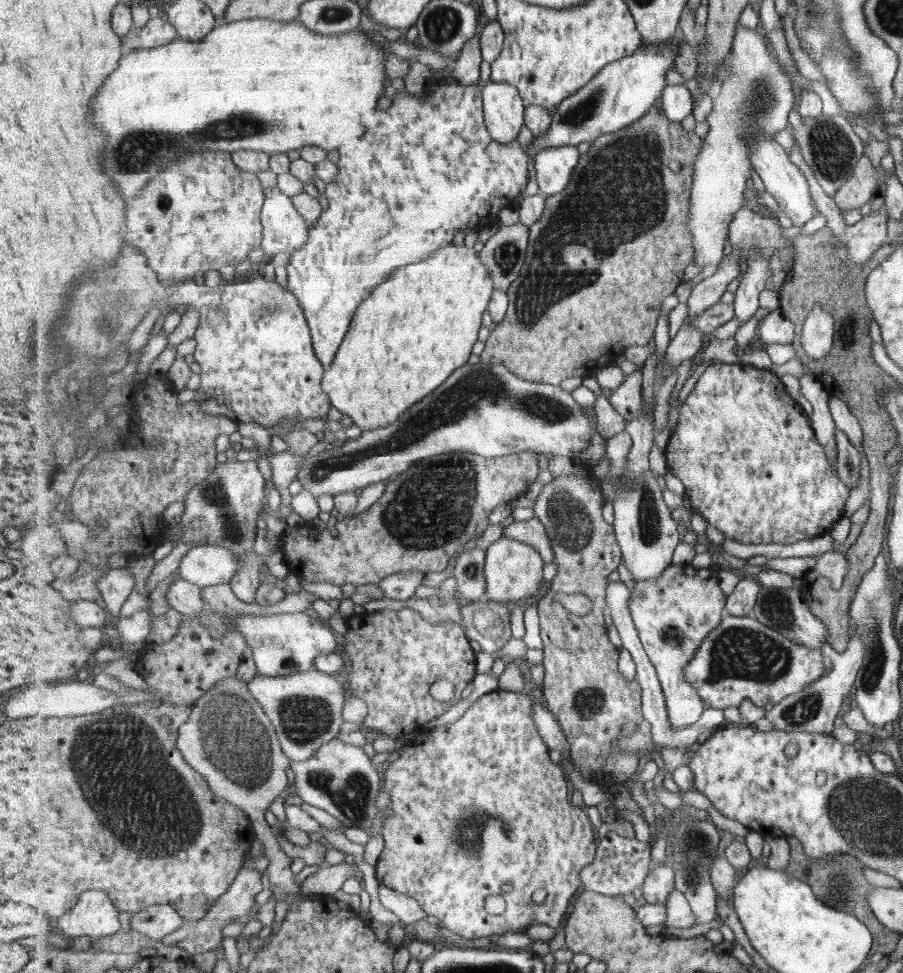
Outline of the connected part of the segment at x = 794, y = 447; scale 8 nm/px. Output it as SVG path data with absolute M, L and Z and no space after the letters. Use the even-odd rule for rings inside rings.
M719 361L709 364L703 371L694 389L680 408L678 424L672 432L664 456L666 457L667 471L684 482L686 495L689 496L691 504L700 513L700 516L709 524L717 526L728 539L735 539L737 542L744 542L748 545L790 545L807 539L830 537L833 523L843 517L847 499L851 497L851 492L854 490L851 486L847 486L847 482L843 482L839 468L837 468L838 462L833 464L831 458L827 458L827 448L819 442L815 428L811 426L810 416L807 416L797 400L787 392L781 378L777 378L769 369L763 370L743 363L729 364Z

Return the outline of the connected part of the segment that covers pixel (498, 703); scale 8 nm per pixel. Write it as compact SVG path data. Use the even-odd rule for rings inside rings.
M499 688L475 701L462 717L452 724L442 726L434 724L429 729L421 731L412 742L400 750L399 758L389 764L385 772L383 787L389 790L391 803L381 830L386 843L375 866L379 884L385 884L393 890L415 898L429 916L435 916L447 929L470 941L505 932L527 933L527 928L535 922L557 928L565 920L567 916L565 912L571 908L571 900L581 888L582 870L591 865L596 858L598 850L598 845L595 844L596 829L585 809L571 804L568 773L560 762L555 763L549 758L550 750L538 730L534 715L534 699L531 696L523 697L519 692ZM539 889L545 890L547 895L542 903L536 904L531 896ZM493 894L500 894L506 903L502 914L487 912L487 898Z

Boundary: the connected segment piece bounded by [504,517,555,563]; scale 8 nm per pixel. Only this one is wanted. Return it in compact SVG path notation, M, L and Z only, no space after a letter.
M535 517L526 521L514 521L506 526L504 536L534 546L542 554L545 562L555 563L554 546L541 519Z

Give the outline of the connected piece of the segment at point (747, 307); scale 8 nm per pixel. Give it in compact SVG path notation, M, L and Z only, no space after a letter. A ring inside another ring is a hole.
M761 250L757 251L757 256L753 256L747 262L747 270L740 281L740 285L735 292L734 306L735 318L745 324L749 322L757 310L759 310L759 302L761 302L761 292L768 288L769 280L769 260L765 254L761 254Z

